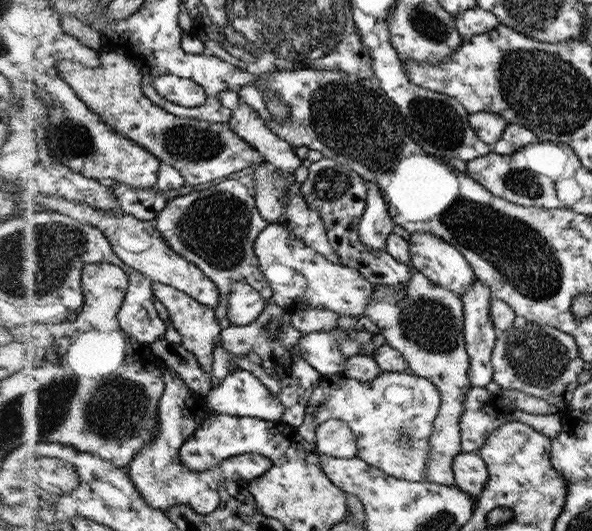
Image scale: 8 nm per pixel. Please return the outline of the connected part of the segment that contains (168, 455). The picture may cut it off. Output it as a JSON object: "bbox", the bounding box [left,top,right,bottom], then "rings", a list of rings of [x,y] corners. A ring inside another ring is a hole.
{"bbox":[128,365,273,514],"rings":[[[165,365],[163,369],[168,389],[161,399],[162,427],[158,432],[158,439],[151,446],[139,451],[139,455],[131,463],[131,471],[128,471],[128,474],[137,484],[137,489],[145,494],[147,502],[165,512],[177,504],[191,504],[202,514],[213,513],[222,502],[221,482],[260,479],[271,472],[273,459],[259,453],[244,453],[225,459],[221,464],[207,470],[193,470],[185,466],[185,462],[181,460],[181,449],[184,449],[200,431],[201,425],[205,425],[205,419],[214,415],[215,411],[211,397],[189,388],[187,380],[169,366]]]}

